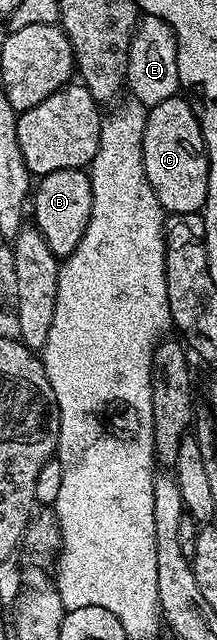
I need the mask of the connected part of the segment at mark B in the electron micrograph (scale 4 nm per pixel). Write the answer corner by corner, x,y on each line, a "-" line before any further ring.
66,169
53,171
49,175
38,178
33,189
33,209
35,205
35,228
45,235
45,243
62,259
68,257
81,243
81,235
85,235
85,227
89,227
91,208
93,207
93,191
91,190
91,174
82,169

